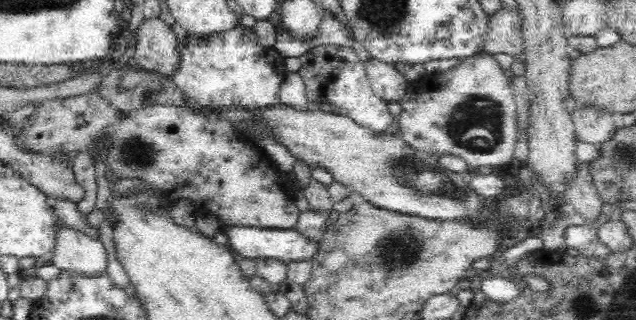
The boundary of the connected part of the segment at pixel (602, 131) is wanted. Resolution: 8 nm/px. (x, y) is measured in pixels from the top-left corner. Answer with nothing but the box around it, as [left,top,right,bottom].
[570,107,617,145]

